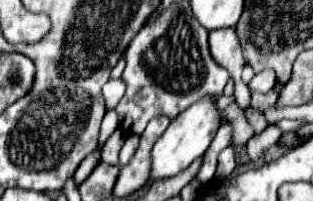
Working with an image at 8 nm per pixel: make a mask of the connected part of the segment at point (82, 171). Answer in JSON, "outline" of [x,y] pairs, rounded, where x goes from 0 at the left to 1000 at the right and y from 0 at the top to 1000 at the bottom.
{"outline":[[[297,751],[291,771],[278,771],[278,791],[246,831],[246,851],[240,851],[240,900],[246,900],[246,920],[272,891],[272,881],[284,881],[284,861],[297,851],[297,821],[310,811],[323,791],[323,761],[316,751]]]}

